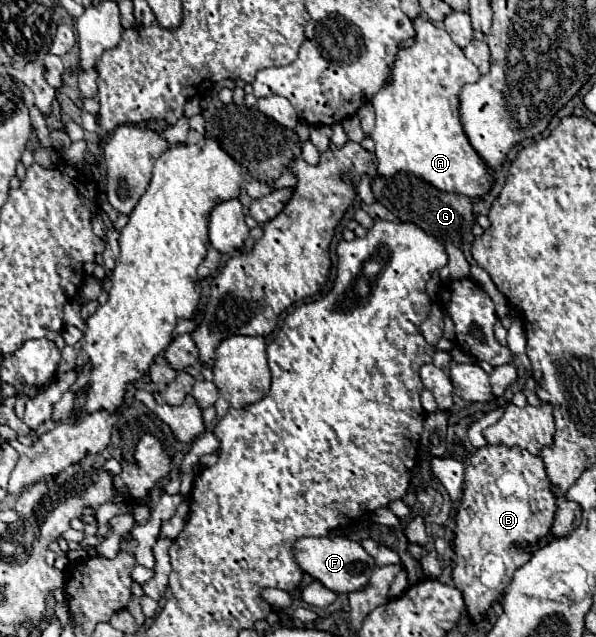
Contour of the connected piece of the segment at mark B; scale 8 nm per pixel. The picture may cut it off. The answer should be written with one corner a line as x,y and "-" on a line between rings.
484,445
476,449
476,453
466,463
466,483
464,483
464,495
462,505
458,507
458,515
454,519
454,569
452,579
454,585
462,591
468,615
472,621
478,621
486,611
490,609
492,601
496,601
508,583
512,581
512,575
530,553
516,547
516,543
536,543
542,539
552,523
556,513
556,501
550,493
550,481
544,471
544,463
540,455
532,455
526,449
520,447
506,447
506,445

